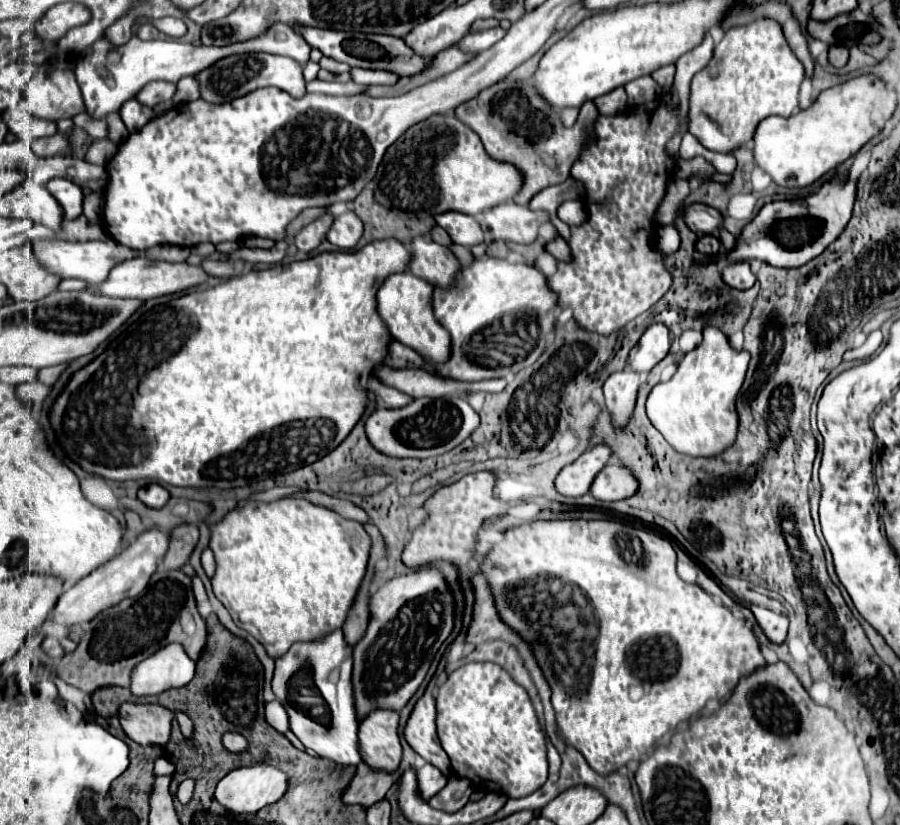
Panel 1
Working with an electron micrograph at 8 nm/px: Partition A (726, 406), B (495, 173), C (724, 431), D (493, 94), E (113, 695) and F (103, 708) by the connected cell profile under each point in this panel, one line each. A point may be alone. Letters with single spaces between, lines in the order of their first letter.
A C
B
D
E F

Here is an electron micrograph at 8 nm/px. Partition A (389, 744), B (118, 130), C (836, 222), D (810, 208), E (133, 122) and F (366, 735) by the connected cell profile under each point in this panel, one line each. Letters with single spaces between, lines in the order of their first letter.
A F
B
C D
E

